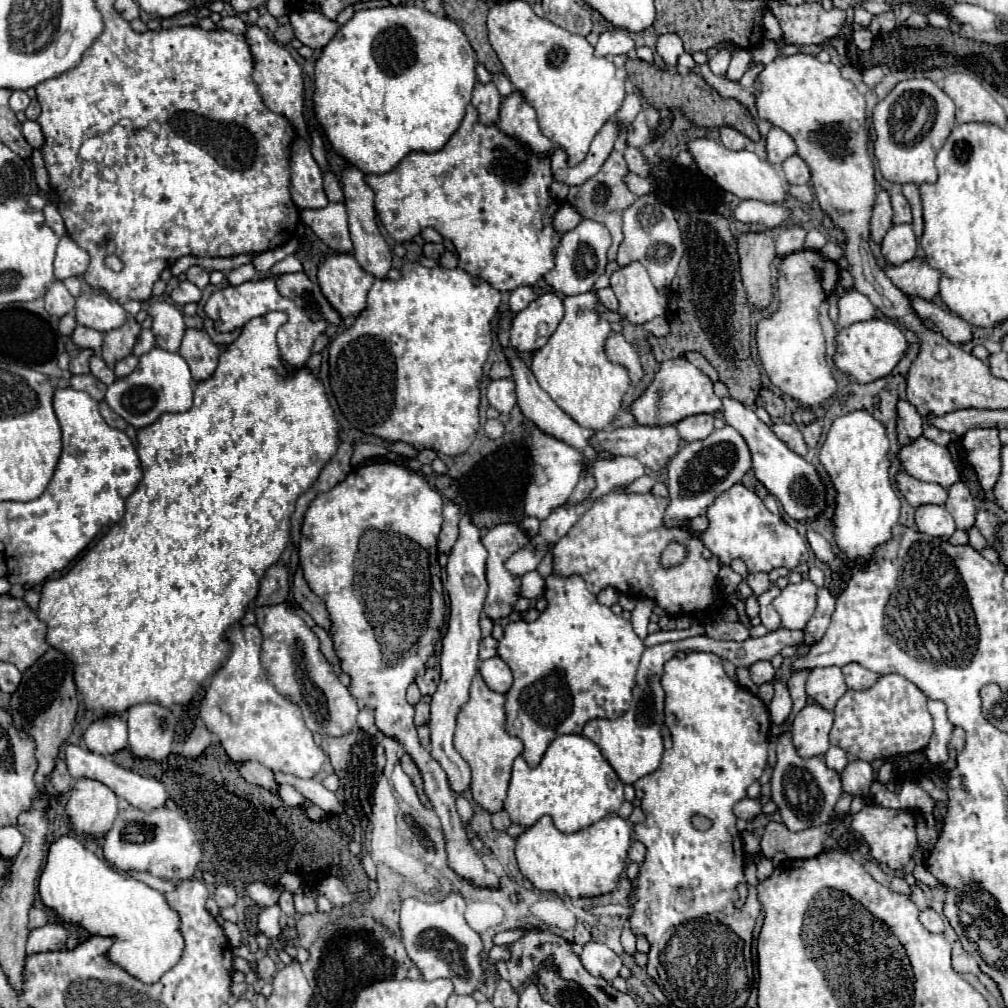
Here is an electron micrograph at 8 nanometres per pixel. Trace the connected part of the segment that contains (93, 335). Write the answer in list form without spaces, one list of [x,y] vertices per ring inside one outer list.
[[[77,326],[71,338],[77,348],[91,348],[95,352],[99,352],[101,344],[103,344],[103,334],[97,330],[91,330],[87,326]]]

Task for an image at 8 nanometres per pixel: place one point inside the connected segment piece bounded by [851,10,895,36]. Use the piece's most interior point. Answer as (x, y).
(885, 22)

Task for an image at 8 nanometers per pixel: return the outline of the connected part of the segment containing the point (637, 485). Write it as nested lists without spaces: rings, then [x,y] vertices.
[[[641,476],[629,488],[631,488],[631,492],[649,492],[653,486],[655,486],[655,480],[651,476]]]

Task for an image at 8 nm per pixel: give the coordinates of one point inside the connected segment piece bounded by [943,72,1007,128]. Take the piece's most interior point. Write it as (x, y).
(974, 104)

